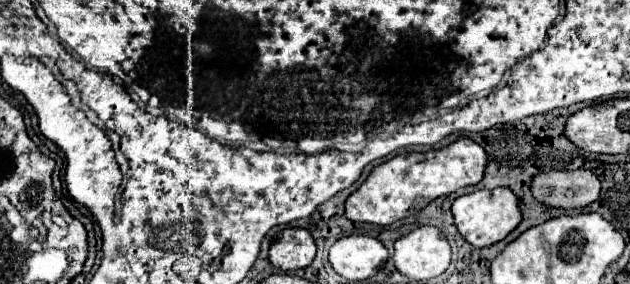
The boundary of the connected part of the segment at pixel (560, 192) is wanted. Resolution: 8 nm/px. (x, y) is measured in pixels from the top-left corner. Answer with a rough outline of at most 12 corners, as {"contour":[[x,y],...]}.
{"contour":[[590,170],[542,172],[532,196],[554,208],[584,208],[600,194]]}

